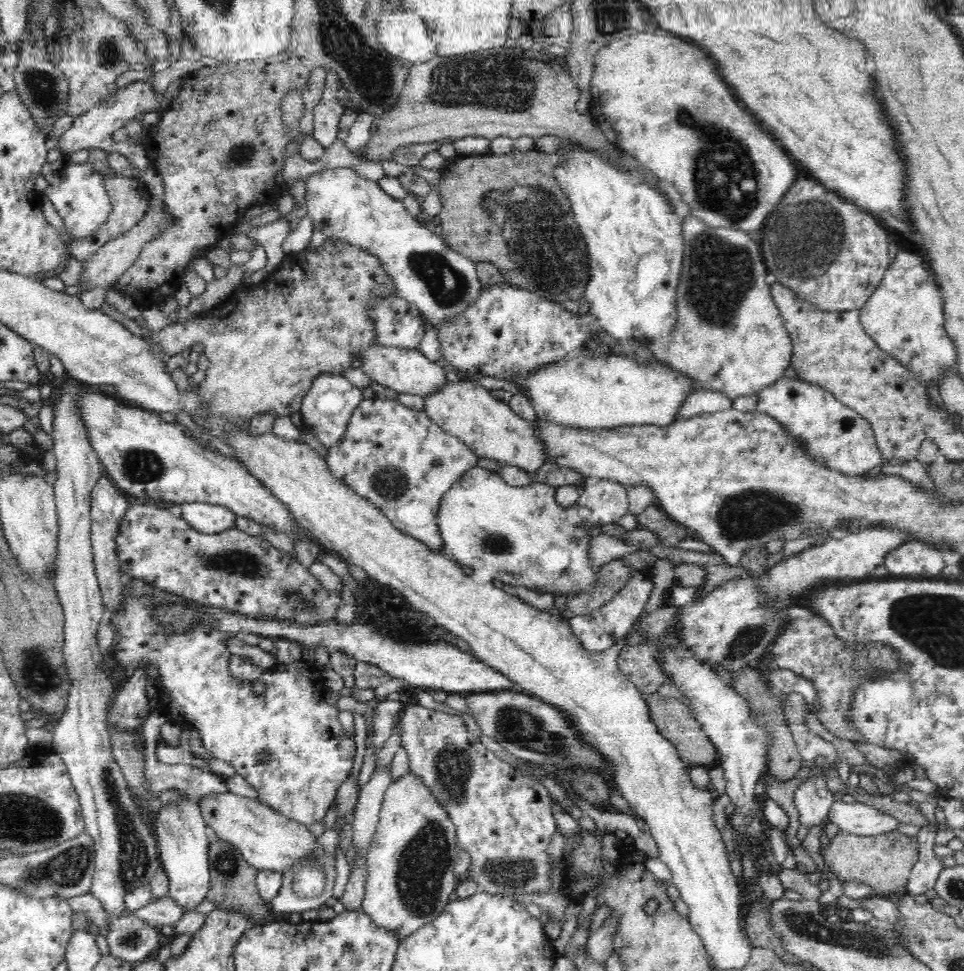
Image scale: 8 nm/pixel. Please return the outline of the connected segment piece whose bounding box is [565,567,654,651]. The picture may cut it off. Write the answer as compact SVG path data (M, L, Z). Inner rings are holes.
M652 567L634 569L626 584L610 602L606 602L604 606L600 606L596 611L565 619L571 628L571 632L580 639L586 650L606 650L624 638L625 634L631 630L631 626L636 621L637 616L643 612L650 598L650 592L654 588L654 580L652 578Z

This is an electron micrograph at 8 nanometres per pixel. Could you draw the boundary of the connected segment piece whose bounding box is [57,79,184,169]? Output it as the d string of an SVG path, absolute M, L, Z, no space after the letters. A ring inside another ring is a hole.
M148 79L135 80L123 87L118 87L111 97L102 99L92 108L89 108L85 114L74 119L72 127L59 138L58 150L65 158L83 149L102 149L106 153L122 152L122 155L128 157L136 167L146 169L151 163L148 155L134 154L134 152L138 152L138 146L124 146L124 142L114 140L112 135L120 128L124 128L128 122L132 122L138 114L144 114L144 112L160 113L168 108L171 102L178 98L183 86L184 84L180 82L170 84L163 91L158 91L151 79Z

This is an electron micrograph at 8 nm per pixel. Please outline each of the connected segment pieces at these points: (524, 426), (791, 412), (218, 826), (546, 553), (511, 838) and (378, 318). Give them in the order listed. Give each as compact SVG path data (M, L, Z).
M478 381L446 382L438 394L424 397L423 410L446 432L461 438L480 458L516 466L530 476L549 461L546 443L538 437L534 424L514 413L505 401L494 399Z
M784 377L757 394L757 412L767 414L779 422L790 438L798 441L804 457L844 477L866 476L868 470L882 464L873 426L854 409L842 404L829 390Z
M226 792L204 798L200 804L203 819L213 835L238 847L246 862L255 869L284 874L298 862L318 862L320 866L325 848L310 826L275 811L271 805Z
M478 466L468 470L454 482L442 498L438 523L445 547L454 555L453 560L461 566L470 566L477 576L487 580L500 580L508 586L520 586L538 593L550 595L589 593L602 586L600 566L590 557L590 529L594 526L578 512L577 503L570 507L557 503L559 488L535 482L528 486L509 486L494 472Z
M415 704L403 711L400 722L401 748L406 750L408 756L409 773L422 781L439 806L448 813L455 828L457 848L470 857L466 877L475 882L477 891L502 896L526 896L548 894L550 890L554 890L554 864L548 854L548 846L558 827L552 806L553 799L546 786L520 775L508 763L486 749L478 737L470 734L462 717L458 715Z
M382 295L376 297L369 304L367 310L368 320L373 324L375 332L375 340L384 346L393 346L401 349L416 349L419 350L420 342L426 334L425 318L420 315L419 308L400 298L398 295Z

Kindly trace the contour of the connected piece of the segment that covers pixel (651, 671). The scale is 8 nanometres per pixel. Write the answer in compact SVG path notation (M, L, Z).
M638 644L622 648L618 658L622 674L626 675L644 694L657 693L667 680L661 671L653 649Z

